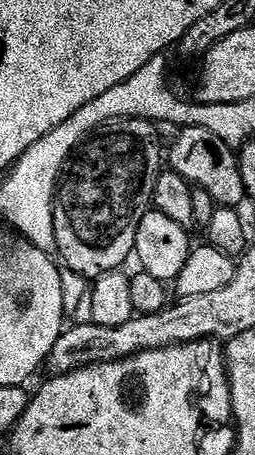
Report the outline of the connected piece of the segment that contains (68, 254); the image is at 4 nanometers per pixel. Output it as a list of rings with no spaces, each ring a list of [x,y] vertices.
[[[120,118],[108,123],[101,124],[94,128],[87,136],[80,140],[79,145],[71,151],[71,157],[65,162],[65,166],[59,175],[59,185],[55,187],[55,238],[54,247],[59,247],[58,259],[64,265],[68,264],[79,276],[88,276],[88,281],[93,282],[99,276],[104,276],[110,272],[120,271],[124,267],[123,263],[127,259],[132,259],[135,250],[135,239],[137,230],[141,226],[141,218],[149,211],[153,204],[155,194],[155,183],[160,172],[165,168],[165,148],[159,145],[159,132],[154,123],[149,120],[140,120],[138,118]]]

